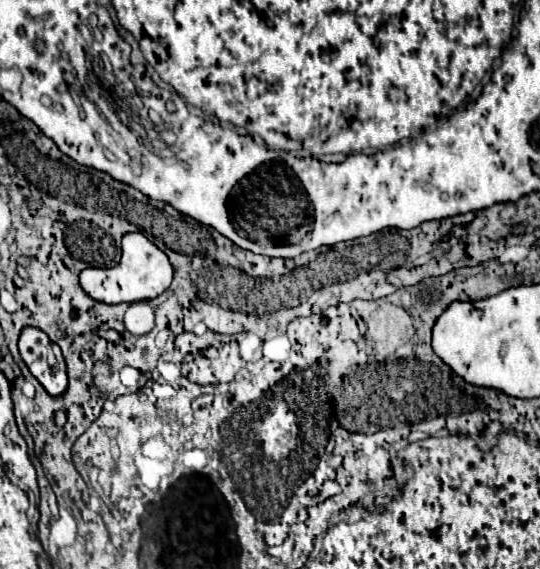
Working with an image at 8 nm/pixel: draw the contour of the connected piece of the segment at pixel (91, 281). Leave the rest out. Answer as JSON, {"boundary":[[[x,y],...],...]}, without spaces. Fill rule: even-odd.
{"boundary":[[[126,234],[122,238],[124,252],[122,260],[116,268],[101,269],[89,267],[79,275],[79,282],[84,292],[104,304],[120,304],[120,302],[138,302],[138,300],[152,300],[160,296],[172,284],[172,264],[168,256],[152,244],[144,234]]]}

